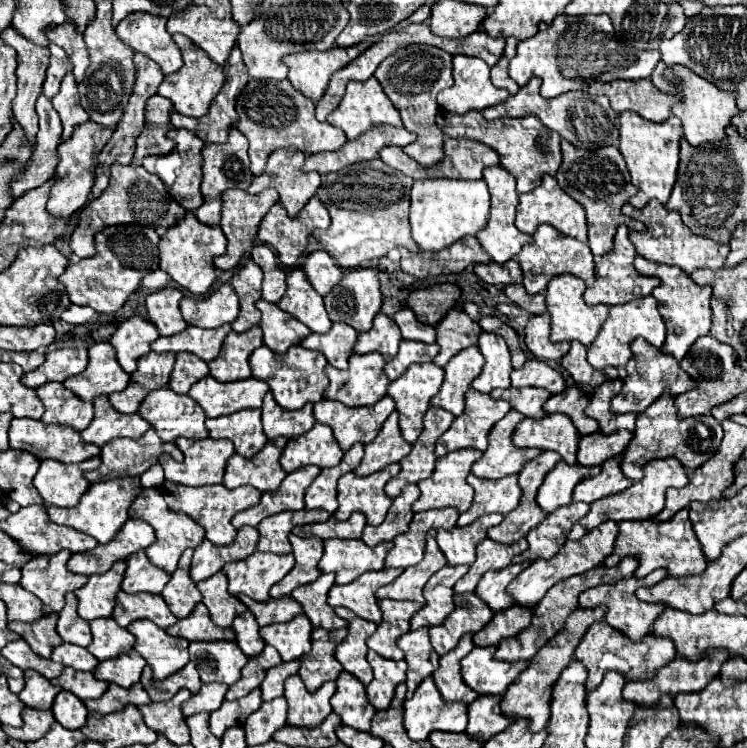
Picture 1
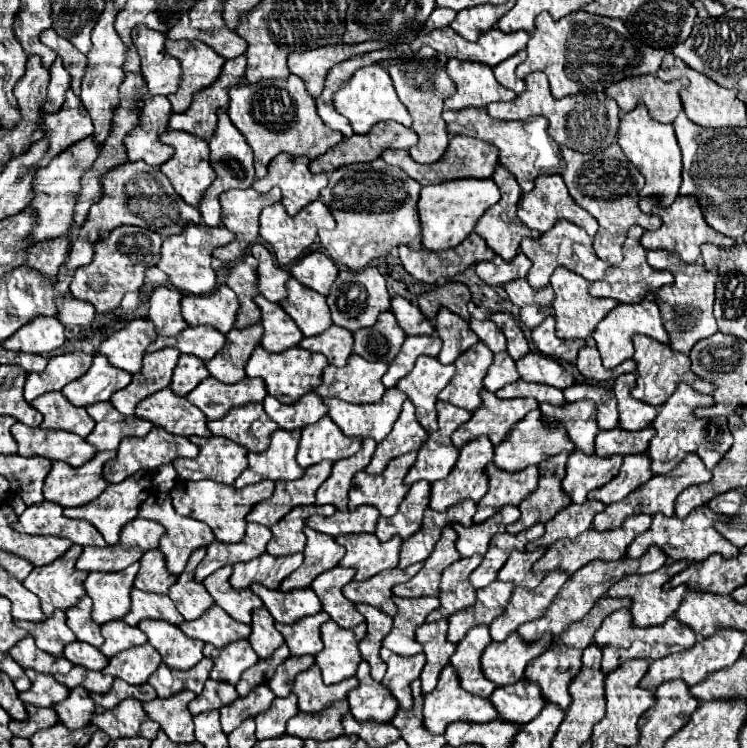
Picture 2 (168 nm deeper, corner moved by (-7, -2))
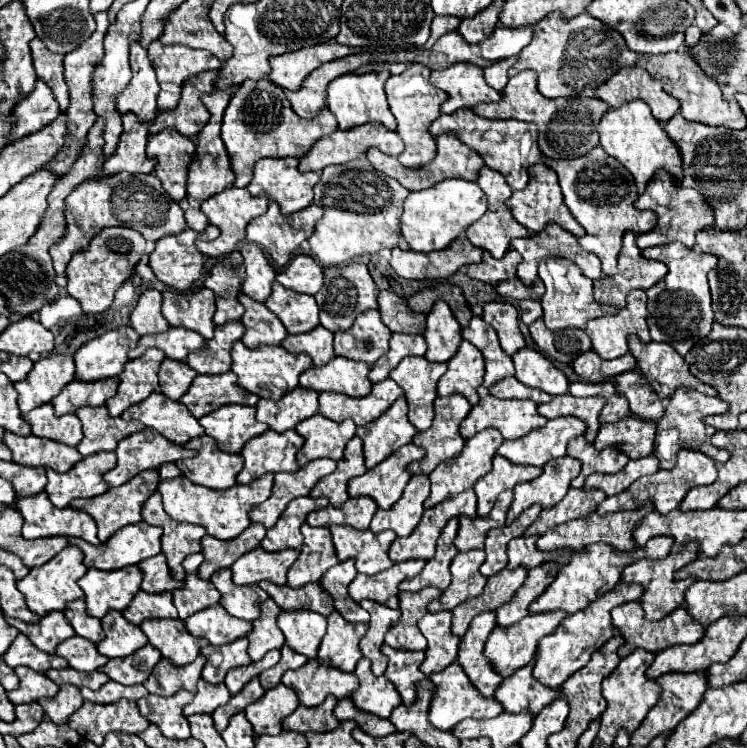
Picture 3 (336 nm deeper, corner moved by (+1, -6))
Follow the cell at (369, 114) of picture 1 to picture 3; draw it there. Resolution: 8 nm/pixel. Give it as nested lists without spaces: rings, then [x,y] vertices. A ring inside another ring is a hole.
[[[380,71],[380,73],[364,73],[364,75],[356,75],[356,73],[346,73],[338,79],[334,79],[328,85],[328,109],[330,113],[336,117],[338,121],[338,129],[348,131],[352,127],[370,123],[370,121],[378,121],[384,127],[388,127],[390,131],[396,131],[396,119],[388,107],[386,101],[386,93],[384,93],[384,83],[390,77],[390,71]]]

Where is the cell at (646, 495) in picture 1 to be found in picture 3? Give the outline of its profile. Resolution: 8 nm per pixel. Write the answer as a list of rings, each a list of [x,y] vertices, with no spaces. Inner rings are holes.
[[[682,449],[680,453],[678,453],[678,463],[674,465],[674,469],[672,471],[658,471],[658,473],[654,473],[654,475],[648,475],[644,481],[646,483],[638,483],[638,487],[644,487],[644,489],[640,489],[640,493],[646,493],[646,499],[654,505],[654,509],[658,511],[658,513],[662,513],[662,515],[666,515],[666,513],[670,513],[670,511],[674,511],[678,505],[680,505],[680,501],[684,499],[684,495],[692,489],[692,487],[696,487],[696,485],[710,485],[710,483],[714,483],[714,479],[716,479],[716,465],[714,465],[714,461],[712,459],[708,459],[704,453],[700,453],[700,451],[690,451],[690,449]]]

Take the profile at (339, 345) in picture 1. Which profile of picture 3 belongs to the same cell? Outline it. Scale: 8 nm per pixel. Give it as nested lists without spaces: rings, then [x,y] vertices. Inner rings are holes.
[[[318,325],[308,333],[288,335],[282,341],[282,347],[290,353],[306,353],[312,357],[316,367],[322,367],[336,357],[334,349],[332,349],[332,339],[334,339],[334,335],[330,331],[324,331],[324,327]]]

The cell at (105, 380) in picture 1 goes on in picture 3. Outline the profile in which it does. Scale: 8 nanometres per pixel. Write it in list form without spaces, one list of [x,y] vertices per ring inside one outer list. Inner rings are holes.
[[[110,377],[110,379],[98,379],[98,381],[82,381],[74,379],[70,381],[54,399],[54,411],[56,415],[66,415],[74,413],[80,407],[98,407],[104,405],[112,395],[116,395],[120,379]]]

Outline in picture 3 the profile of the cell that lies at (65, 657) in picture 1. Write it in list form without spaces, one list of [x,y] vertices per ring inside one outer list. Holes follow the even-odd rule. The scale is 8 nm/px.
[[[78,635],[62,641],[56,649],[56,655],[64,657],[72,669],[76,671],[84,671],[84,673],[92,673],[98,671],[100,667],[106,665],[106,657],[100,655],[96,651],[96,645],[90,643],[88,639],[82,639]]]

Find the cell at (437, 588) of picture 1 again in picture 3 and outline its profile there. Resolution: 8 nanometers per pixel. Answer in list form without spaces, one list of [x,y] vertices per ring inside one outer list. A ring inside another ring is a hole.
[[[468,551],[468,553],[458,553],[450,565],[452,571],[452,583],[448,589],[442,591],[440,595],[440,605],[446,611],[452,611],[456,605],[474,599],[476,595],[482,593],[482,587],[486,579],[480,575],[478,567],[484,561],[484,551]]]

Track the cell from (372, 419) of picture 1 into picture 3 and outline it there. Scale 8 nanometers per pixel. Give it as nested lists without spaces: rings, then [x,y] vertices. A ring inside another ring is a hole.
[[[386,379],[372,387],[368,397],[354,398],[339,393],[322,392],[319,394],[319,413],[335,422],[352,419],[356,425],[366,425],[378,419],[398,397],[402,389]]]

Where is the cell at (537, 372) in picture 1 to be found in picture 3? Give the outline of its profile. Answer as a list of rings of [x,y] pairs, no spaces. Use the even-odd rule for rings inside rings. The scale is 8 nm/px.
[[[524,347],[512,355],[516,367],[516,379],[526,387],[534,387],[546,391],[548,395],[564,395],[568,393],[568,379],[566,375],[552,365],[542,353]]]

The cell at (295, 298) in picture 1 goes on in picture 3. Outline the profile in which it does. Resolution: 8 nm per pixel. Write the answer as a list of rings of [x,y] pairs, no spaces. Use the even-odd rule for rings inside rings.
[[[272,283],[272,293],[266,299],[266,307],[284,323],[288,333],[308,333],[318,325],[318,307],[312,295],[302,295]]]

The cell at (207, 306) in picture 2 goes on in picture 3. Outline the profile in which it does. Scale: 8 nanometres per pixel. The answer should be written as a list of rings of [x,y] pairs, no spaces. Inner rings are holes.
[[[206,287],[192,293],[166,291],[162,303],[162,315],[172,327],[184,327],[200,333],[206,339],[214,335],[214,293]]]

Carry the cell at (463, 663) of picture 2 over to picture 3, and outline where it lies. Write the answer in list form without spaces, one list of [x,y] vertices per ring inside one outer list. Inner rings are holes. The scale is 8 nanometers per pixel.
[[[496,613],[476,615],[458,647],[458,663],[462,665],[472,685],[480,691],[480,695],[486,697],[492,697],[492,693],[502,681],[502,677],[490,667],[490,663],[482,655],[484,643],[494,627],[496,627]]]

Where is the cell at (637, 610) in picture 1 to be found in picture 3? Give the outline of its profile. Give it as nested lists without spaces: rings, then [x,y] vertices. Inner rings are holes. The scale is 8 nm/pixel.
[[[674,549],[670,551],[670,555],[664,559],[664,561],[636,561],[634,565],[630,565],[626,571],[624,571],[624,577],[622,581],[628,581],[628,583],[638,583],[644,587],[644,595],[640,597],[640,605],[644,609],[644,619],[648,621],[660,621],[664,619],[670,611],[674,611],[676,607],[680,607],[684,603],[684,591],[692,585],[692,577],[684,579],[684,581],[674,581],[674,571],[682,569],[684,565],[692,563],[694,559],[698,557],[698,551],[692,549]]]

